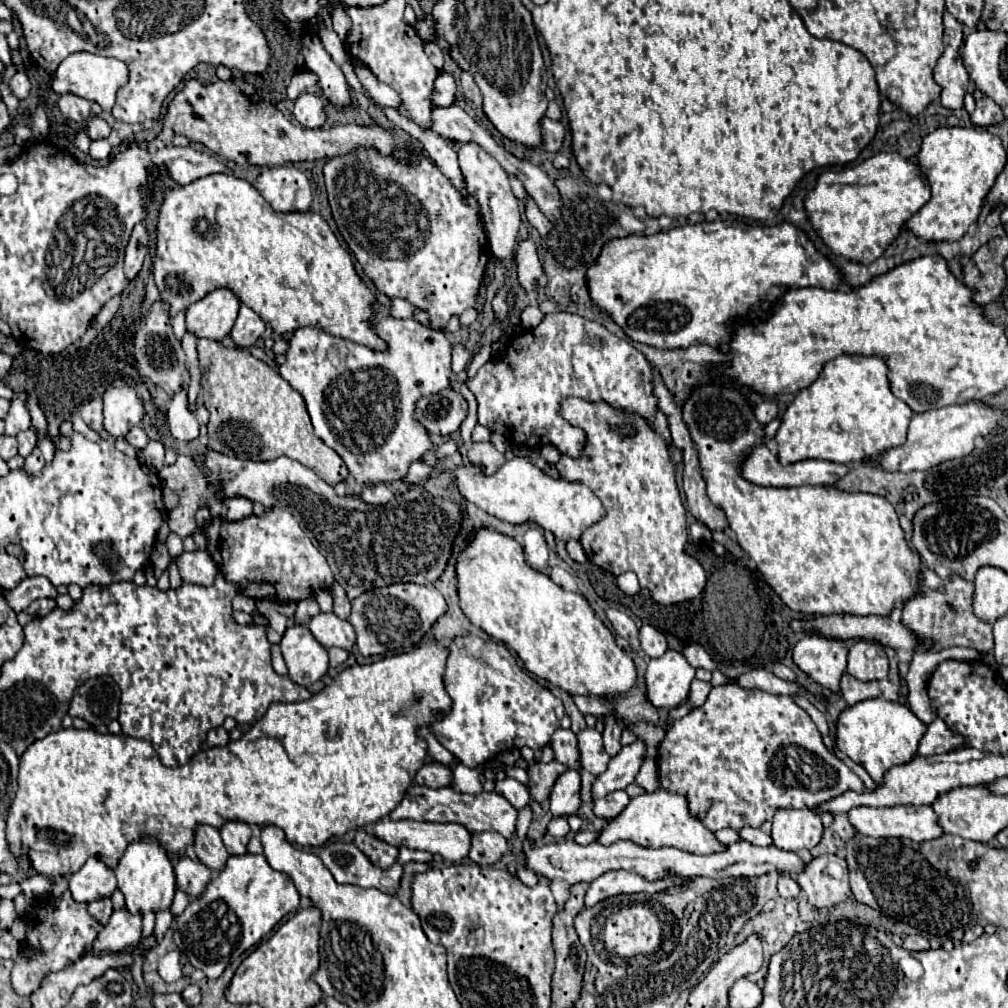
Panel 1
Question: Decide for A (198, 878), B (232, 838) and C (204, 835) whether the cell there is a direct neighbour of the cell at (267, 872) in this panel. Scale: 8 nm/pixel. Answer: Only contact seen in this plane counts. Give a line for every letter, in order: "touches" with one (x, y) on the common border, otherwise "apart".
A: touches (203, 889)
B: touches (237, 854)
C: touches (224, 866)

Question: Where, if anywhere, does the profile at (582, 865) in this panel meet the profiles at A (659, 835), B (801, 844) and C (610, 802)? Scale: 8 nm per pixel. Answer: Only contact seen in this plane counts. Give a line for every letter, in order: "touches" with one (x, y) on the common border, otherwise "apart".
A: touches (659, 847)
B: touches (786, 850)
C: apart

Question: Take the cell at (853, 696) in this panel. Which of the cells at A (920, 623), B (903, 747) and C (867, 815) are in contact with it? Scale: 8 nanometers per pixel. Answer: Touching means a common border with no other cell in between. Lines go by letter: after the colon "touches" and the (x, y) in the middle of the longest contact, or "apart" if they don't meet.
A: apart
B: touches (864, 700)
C: apart

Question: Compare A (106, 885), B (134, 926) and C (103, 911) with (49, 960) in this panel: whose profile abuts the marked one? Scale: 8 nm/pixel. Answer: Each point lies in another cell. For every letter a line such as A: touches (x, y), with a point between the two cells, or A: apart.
A: touches (73, 898)
B: touches (94, 938)
C: touches (92, 916)

